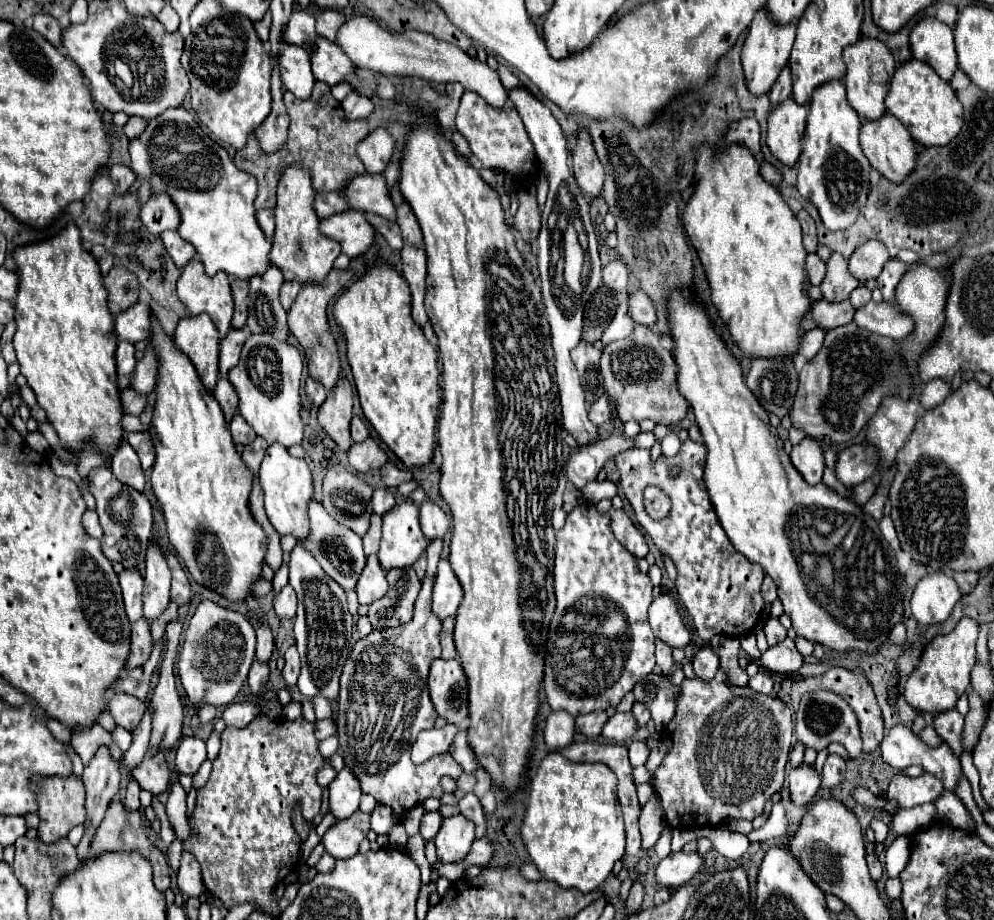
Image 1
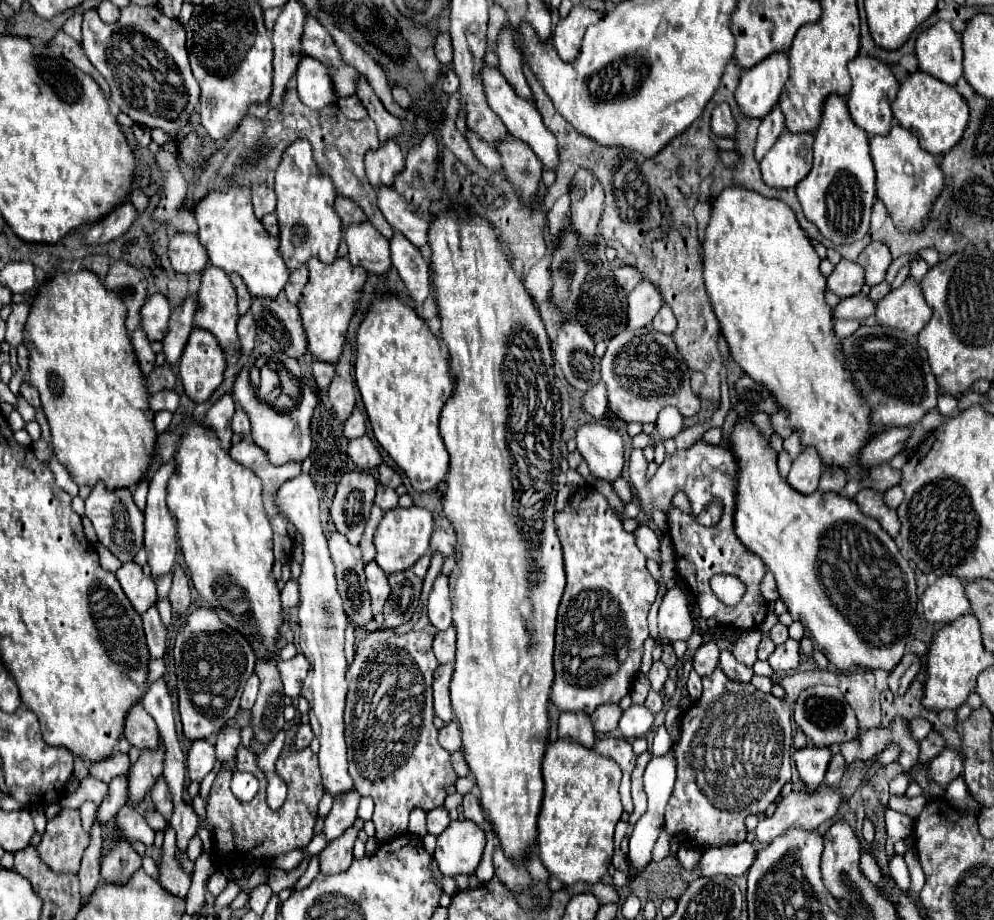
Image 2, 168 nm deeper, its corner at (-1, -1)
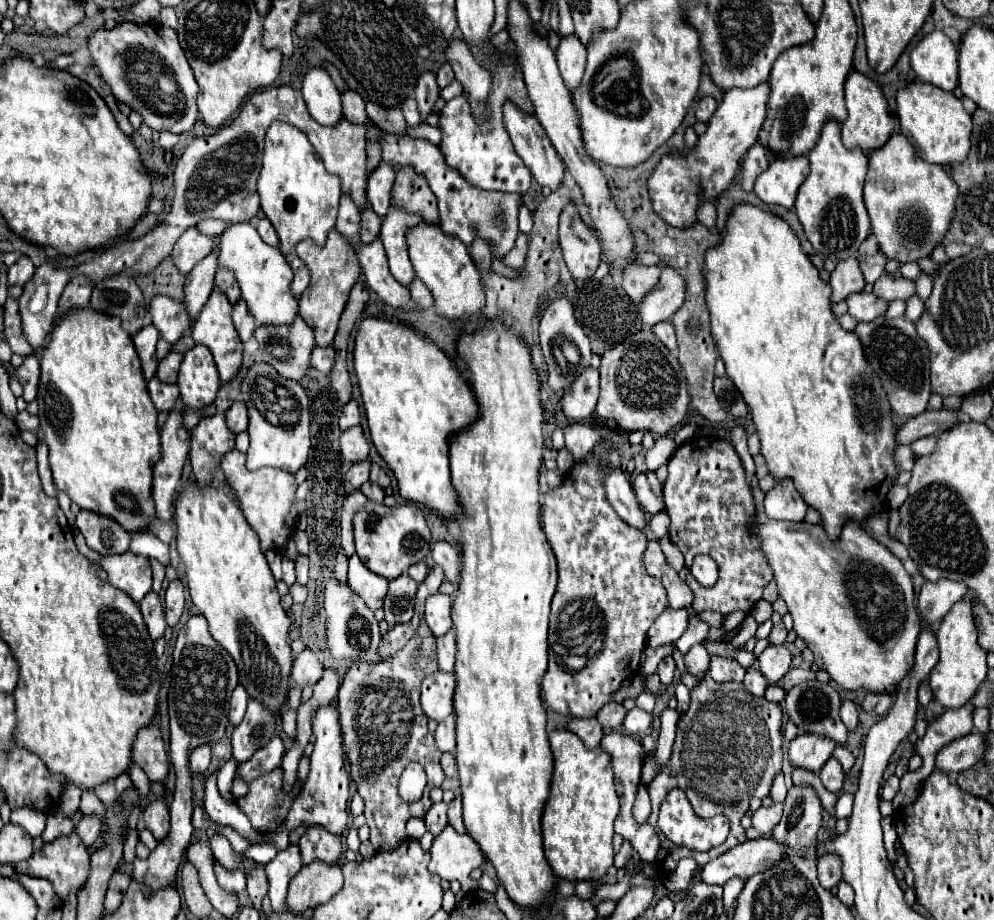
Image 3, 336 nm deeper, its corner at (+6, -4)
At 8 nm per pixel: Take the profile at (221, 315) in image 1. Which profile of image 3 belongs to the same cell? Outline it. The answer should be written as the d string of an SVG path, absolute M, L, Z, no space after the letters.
M214 289L208 303L204 305L200 317L192 323L192 339L196 343L202 343L206 345L212 355L214 355L214 361L216 361L216 367L218 367L218 373L220 373L220 379L226 383L228 379L232 379L236 375L236 371L240 369L242 365L242 343L238 339L238 333L232 325L232 305L230 301L226 299L226 295L222 295L222 291Z

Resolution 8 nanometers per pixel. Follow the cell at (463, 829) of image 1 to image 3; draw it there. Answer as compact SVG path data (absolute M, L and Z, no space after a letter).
M446 825L444 831L434 839L432 849L430 849L430 855L432 855L432 859L430 859L428 869L430 869L434 875L438 875L438 877L442 877L442 879L448 879L448 881L458 879L465 893L478 889L478 882L472 882L474 880L470 877L470 871L474 871L474 869L478 869L478 867L482 865L484 855L482 855L482 851L480 851L478 843L476 843L468 833L458 835L458 831L454 831L454 827Z

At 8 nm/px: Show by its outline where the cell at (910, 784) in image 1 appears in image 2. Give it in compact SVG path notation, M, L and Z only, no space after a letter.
M945 748L935 760L931 760L929 770L931 770L931 778L937 784L947 786L953 778L961 776L961 772L963 772L963 754L961 754L961 750Z

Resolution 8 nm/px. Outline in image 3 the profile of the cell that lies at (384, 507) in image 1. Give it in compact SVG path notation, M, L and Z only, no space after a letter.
M366 481L360 491L362 491L370 501L376 501L376 503L382 503L382 501L384 501L384 489L382 489L380 485L376 485L376 483Z

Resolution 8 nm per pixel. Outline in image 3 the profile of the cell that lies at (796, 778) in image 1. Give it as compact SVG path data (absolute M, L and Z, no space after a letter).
M802 733L794 741L790 741L790 749L788 749L790 765L796 769L818 773L824 767L824 763L830 759L834 747L836 743L832 739Z

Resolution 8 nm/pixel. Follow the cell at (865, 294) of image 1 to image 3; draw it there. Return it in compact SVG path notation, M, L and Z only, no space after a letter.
M884 273L872 287L872 293L880 299L886 299L886 301L892 301L892 299L902 299L902 297L908 297L910 293L916 293L914 291L914 281L902 281L902 279L896 279L892 277L890 273Z

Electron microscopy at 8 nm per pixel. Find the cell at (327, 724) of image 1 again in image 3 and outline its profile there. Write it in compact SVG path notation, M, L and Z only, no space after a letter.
M276 737L264 749L258 749L258 755L254 755L252 759L248 759L242 765L242 769L240 769L242 771L242 779L244 781L252 781L252 779L260 777L262 773L268 773L268 771L280 767L284 753L286 753L284 741L280 737Z

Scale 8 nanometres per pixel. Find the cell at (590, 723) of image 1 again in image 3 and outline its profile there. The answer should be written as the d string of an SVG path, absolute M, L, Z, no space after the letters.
M612 701L612 703L606 703L606 707L602 707L602 711L598 711L596 719L602 723L602 727L606 731L612 731L612 729L620 729L622 727L624 715L626 715L626 709L620 703Z

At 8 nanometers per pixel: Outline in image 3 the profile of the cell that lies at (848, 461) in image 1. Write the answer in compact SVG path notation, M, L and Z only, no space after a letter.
M926 411L918 417L908 419L904 425L898 427L896 431L896 443L898 445L910 445L912 441L926 437L926 435L936 435L940 431L946 431L948 427L952 427L954 423L958 423L958 415L954 411Z

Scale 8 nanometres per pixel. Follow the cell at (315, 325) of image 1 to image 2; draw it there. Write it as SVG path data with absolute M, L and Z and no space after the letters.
M313 256L309 262L309 284L305 286L301 300L297 302L307 340L309 340L309 352L317 360L325 360L335 364L337 358L341 356L343 344L345 344L345 334L351 316L359 308L359 298L363 284L367 280L367 270L365 268L353 268L347 258L335 258L333 264L323 264L317 256Z

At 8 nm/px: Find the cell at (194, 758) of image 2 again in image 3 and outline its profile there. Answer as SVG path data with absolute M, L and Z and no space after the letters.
M200 745L190 753L190 769L192 773L204 773L210 765L210 747Z

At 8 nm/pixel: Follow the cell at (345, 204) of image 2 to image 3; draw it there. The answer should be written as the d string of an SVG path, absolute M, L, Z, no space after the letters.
M372 209L364 211L360 221L360 239L364 239L364 243L374 241L380 233L380 225L382 225L382 219L378 219L378 215Z

